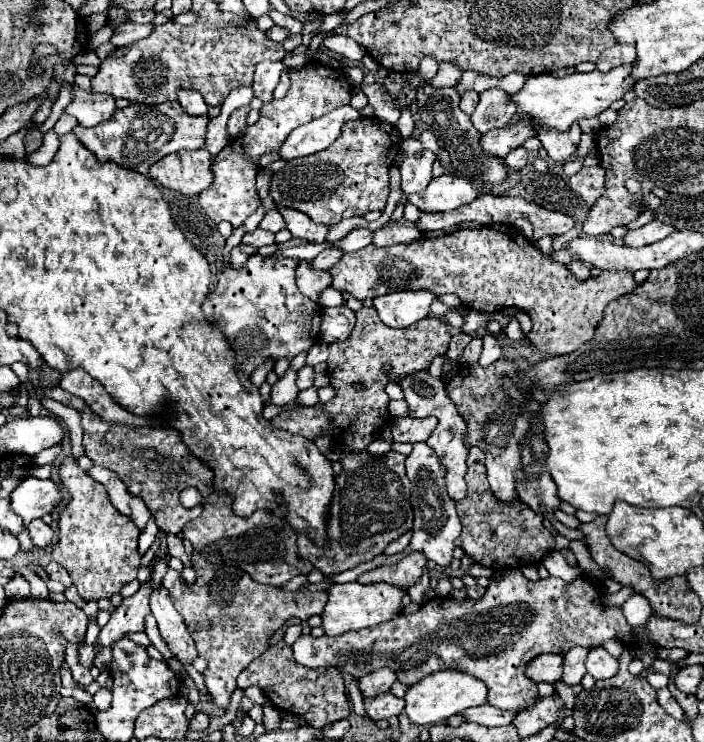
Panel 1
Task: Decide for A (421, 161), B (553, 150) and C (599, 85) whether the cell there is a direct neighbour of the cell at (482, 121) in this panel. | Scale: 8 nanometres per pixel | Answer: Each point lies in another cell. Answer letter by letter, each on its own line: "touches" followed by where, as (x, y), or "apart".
A: apart
B: apart
C: touches (512, 103)

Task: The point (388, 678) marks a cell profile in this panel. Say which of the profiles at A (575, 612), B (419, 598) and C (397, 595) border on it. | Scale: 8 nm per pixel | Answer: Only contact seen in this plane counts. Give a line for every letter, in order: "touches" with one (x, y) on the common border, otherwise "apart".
A: touches (381, 667)
B: apart
C: apart

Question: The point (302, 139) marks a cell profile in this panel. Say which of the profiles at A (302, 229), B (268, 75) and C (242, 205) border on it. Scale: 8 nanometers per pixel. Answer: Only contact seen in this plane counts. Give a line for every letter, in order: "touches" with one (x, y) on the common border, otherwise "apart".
A: apart
B: apart
C: touches (310, 121)

